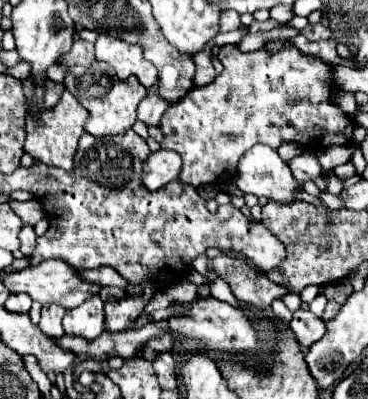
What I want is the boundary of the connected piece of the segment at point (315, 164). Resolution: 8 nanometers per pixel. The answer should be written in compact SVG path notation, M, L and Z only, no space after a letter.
M303 152L299 154L297 158L293 158L289 162L289 168L293 172L293 176L303 184L303 182L309 182L309 180L317 180L321 176L321 164L319 164L319 158L317 154L313 152Z

